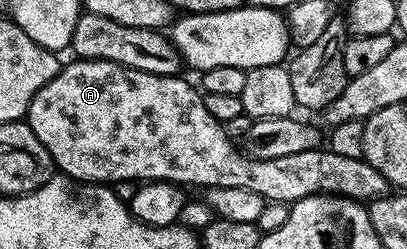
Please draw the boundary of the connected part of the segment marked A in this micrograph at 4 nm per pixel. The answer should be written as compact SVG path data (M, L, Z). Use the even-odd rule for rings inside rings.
M73 58L70 61L70 64L68 61L68 63L62 66L59 74L55 74L55 78L51 78L51 82L47 82L47 86L43 86L43 90L39 90L39 94L35 94L35 98L31 98L31 106L29 107L29 115L27 117L27 122L31 126L31 130L35 130L35 138L39 138L39 142L43 142L43 146L47 146L47 154L51 154L54 165L70 181L76 182L76 180L81 180L77 182L84 182L86 185L103 184L113 186L120 180L134 180L136 182L169 180L172 184L182 186L195 184L200 190L213 187L238 187L244 190L251 190L254 194L263 194L266 202L273 201L286 205L294 204L297 200L302 200L308 196L320 196L322 194L326 196L346 196L348 200L368 202L377 200L390 191L391 185L383 178L383 174L379 174L379 170L375 170L375 166L368 164L365 159L345 158L340 154L326 150L324 147L303 150L299 154L287 154L287 158L252 160L251 157L245 155L244 151L239 150L238 145L224 133L222 121L216 120L211 114L211 110L207 110L204 95L194 85L193 89L187 81L181 80L182 77L180 75L156 76L143 70L124 68L122 64L116 64L110 60L82 60L80 58Z

